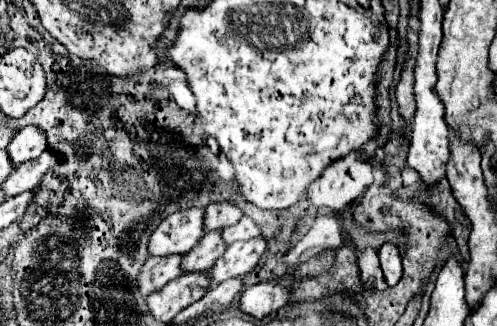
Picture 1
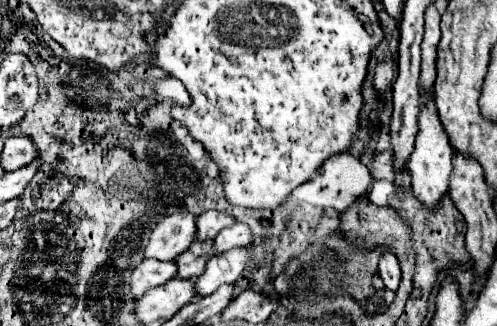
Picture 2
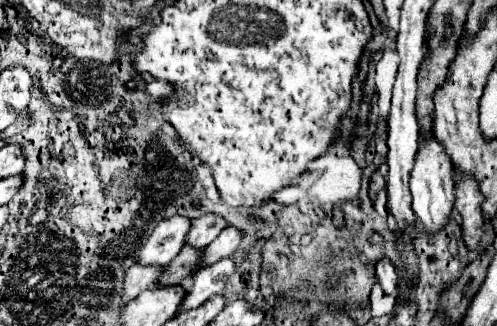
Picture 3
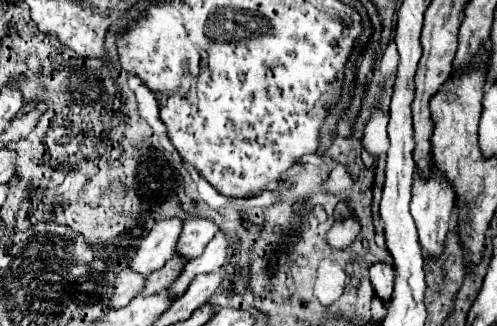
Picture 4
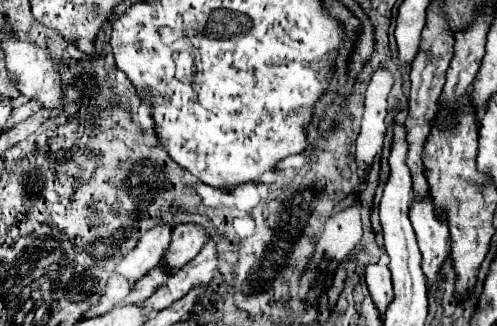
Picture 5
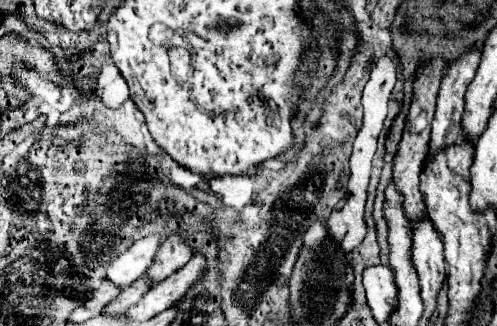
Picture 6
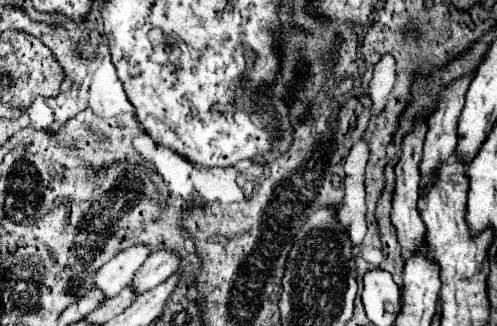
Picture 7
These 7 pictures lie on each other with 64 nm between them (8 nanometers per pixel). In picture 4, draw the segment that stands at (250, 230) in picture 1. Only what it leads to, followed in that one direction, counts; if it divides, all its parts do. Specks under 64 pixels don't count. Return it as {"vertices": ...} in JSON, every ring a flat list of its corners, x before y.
{"vertices":[[218,232,210,242,208,246,204,248,202,256,190,260,186,266,184,266,184,272,180,272,180,276,172,282,172,288,166,290,168,298,176,300,178,296,182,296,188,288,188,284,198,276,198,274,208,274,208,272,216,272,224,266,224,260,226,260,226,252,228,252,228,240,222,232]]}

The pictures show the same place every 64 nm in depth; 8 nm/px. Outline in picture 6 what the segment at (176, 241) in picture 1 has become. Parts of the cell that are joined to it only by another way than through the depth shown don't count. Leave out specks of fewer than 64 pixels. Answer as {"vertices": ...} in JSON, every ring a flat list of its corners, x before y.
{"vertices":[[160,234,136,240,128,250,124,250,114,262,108,264,104,278,120,288,130,286,134,280,144,276,158,248,160,248]]}

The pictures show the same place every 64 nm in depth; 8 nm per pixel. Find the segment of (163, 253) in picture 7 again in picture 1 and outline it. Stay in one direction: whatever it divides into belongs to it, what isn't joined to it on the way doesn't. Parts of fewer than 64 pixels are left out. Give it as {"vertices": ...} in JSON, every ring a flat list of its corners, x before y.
{"vertices":[[230,202,208,204,206,210,204,210,204,232,222,230,226,226,232,226,242,216,244,216,244,212,240,208,236,208,234,204,230,204]]}

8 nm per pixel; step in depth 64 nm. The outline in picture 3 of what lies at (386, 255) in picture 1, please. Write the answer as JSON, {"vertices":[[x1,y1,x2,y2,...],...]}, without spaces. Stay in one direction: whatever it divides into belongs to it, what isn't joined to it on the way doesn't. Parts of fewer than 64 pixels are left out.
{"vertices":[[384,258,384,260,376,262,374,270,376,270,376,280,382,286,384,294,396,296,398,294,398,274,396,274,396,268,392,266,392,262]]}

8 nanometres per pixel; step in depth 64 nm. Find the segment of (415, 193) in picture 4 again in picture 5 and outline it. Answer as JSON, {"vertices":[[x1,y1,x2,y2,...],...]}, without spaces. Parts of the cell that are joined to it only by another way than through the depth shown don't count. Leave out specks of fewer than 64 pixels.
{"vertices":[[428,196,412,204,410,222,422,254,422,272,430,288,438,280,440,268,448,256,448,226,434,214,432,198]]}

